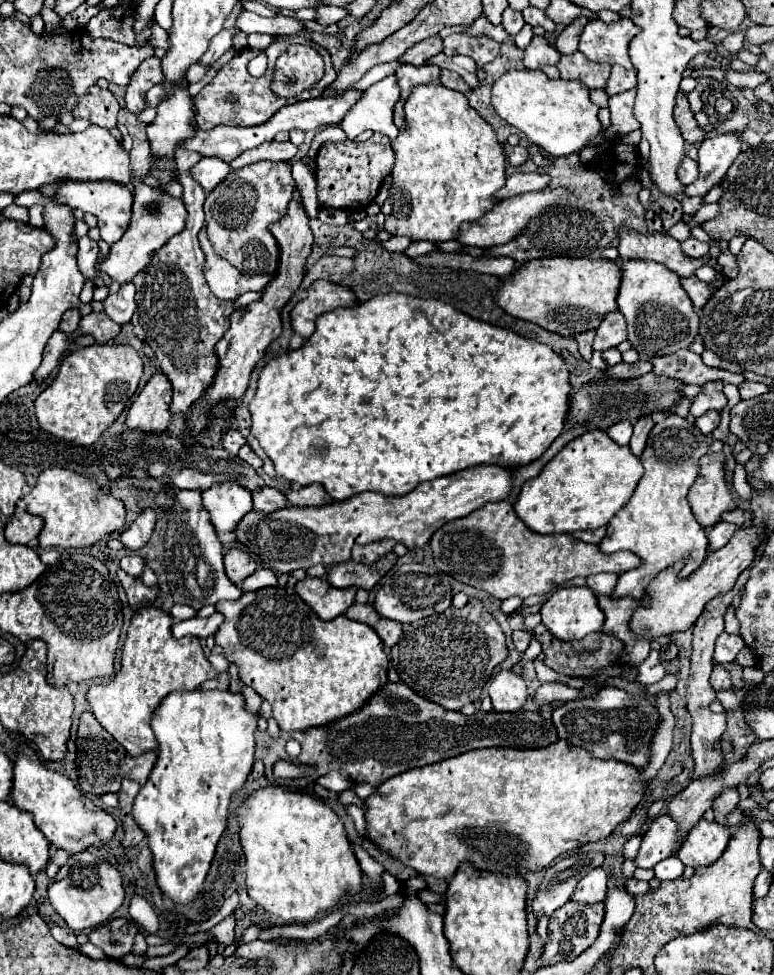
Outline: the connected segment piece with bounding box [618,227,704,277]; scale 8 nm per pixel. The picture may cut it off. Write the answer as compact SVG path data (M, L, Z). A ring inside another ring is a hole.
M628 227L618 231L618 253L624 261L628 259L650 259L656 261L676 275L694 275L694 271L704 265L702 259L690 259L682 255L680 241L666 233L638 233Z

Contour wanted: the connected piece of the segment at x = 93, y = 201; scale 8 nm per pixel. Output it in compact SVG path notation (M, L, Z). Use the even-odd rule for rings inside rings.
M94 181L94 183L62 183L58 191L52 197L54 201L68 205L70 209L82 209L84 213L92 213L98 217L98 229L100 237L106 243L116 243L122 239L122 235L128 229L130 215L132 215L133 194L118 185L118 183L106 183L106 181Z

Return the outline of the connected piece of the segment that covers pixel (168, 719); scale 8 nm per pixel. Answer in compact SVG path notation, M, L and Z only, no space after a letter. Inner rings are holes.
M176 691L162 699L150 725L158 741L158 759L132 815L148 837L162 893L174 903L190 903L202 891L216 843L226 829L230 799L252 771L258 713L246 709L242 693Z

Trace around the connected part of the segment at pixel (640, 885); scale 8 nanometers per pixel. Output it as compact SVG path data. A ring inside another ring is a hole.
M633 877L627 880L626 890L632 895L644 894L650 890L649 882L641 882Z

